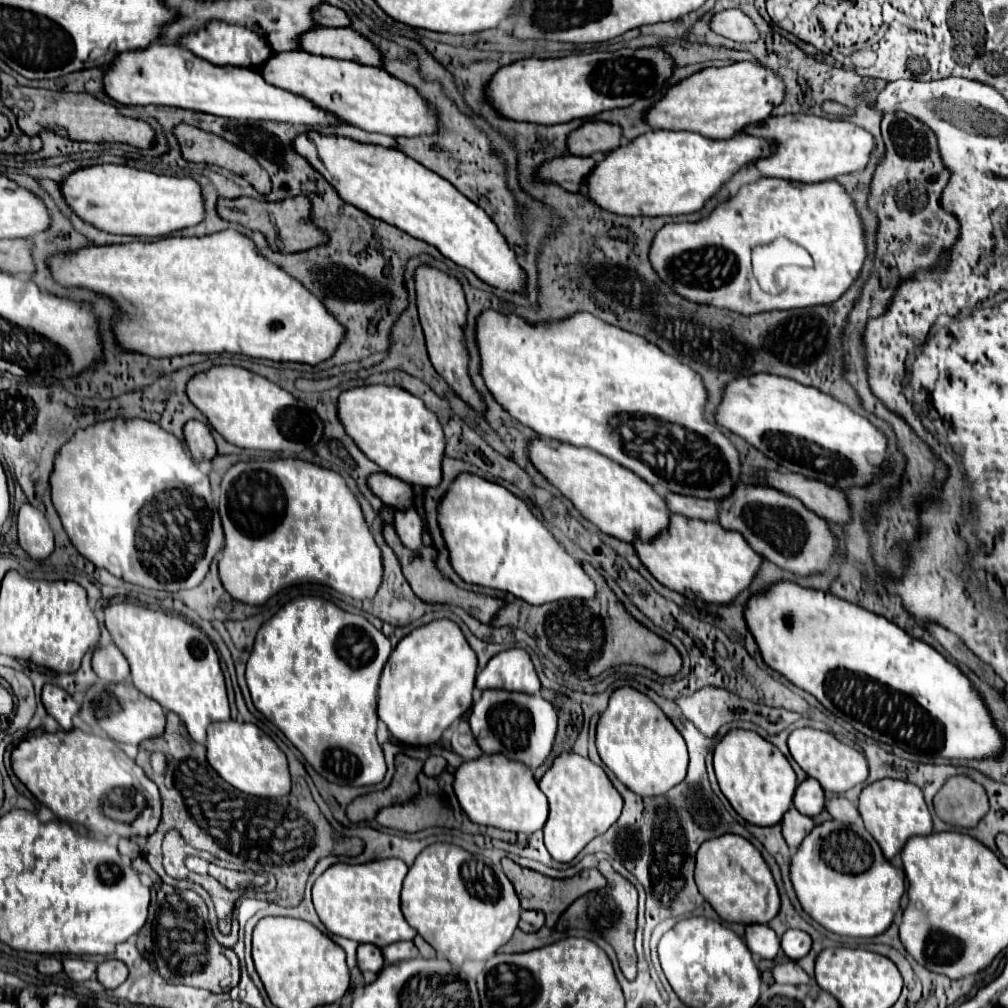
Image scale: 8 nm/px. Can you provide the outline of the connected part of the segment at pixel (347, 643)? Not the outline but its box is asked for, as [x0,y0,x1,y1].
[246,596,392,786]

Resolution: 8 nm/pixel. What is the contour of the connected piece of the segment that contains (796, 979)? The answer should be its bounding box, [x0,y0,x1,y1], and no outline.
[772,962,810,984]

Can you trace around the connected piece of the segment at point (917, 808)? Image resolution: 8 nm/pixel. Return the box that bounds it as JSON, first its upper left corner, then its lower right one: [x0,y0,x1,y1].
[858,778,932,860]

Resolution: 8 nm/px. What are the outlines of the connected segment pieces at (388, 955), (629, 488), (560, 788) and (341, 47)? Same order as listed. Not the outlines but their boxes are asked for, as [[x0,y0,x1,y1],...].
[[382,942,418,964],[530,438,672,544],[538,752,622,862],[304,28,382,66]]

